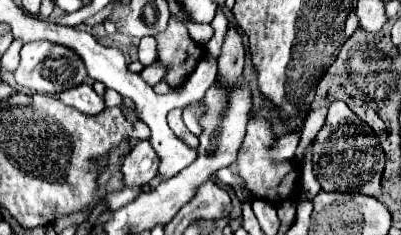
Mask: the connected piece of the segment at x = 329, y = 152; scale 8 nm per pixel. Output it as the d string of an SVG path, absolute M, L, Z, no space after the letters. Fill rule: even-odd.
M333 102L325 126L319 130L313 146L313 172L325 192L357 192L379 196L383 192L381 178L385 166L385 152L371 126L357 118L345 102Z

